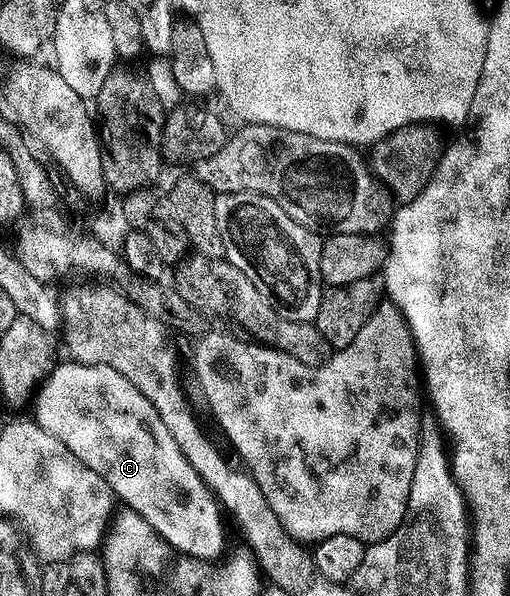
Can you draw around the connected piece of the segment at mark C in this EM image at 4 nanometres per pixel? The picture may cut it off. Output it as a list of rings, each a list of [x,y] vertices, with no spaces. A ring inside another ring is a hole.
[[[64,360],[44,379],[34,398],[36,414],[34,421],[50,436],[62,440],[86,468],[98,472],[102,480],[111,488],[113,495],[120,498],[127,509],[132,510],[162,540],[166,540],[179,554],[189,554],[192,558],[216,560],[221,557],[224,546],[224,530],[220,524],[218,504],[212,492],[190,468],[186,456],[174,444],[174,436],[170,436],[170,428],[162,424],[162,416],[156,414],[156,409],[128,380],[109,366],[83,366],[75,360]],[[196,516],[205,516],[204,524],[196,524]]]

